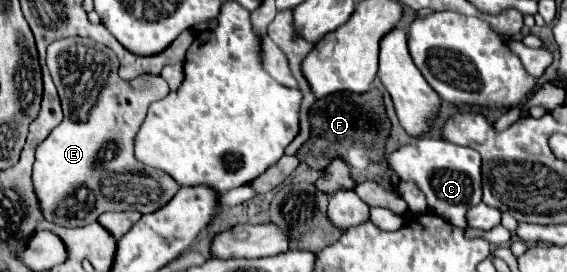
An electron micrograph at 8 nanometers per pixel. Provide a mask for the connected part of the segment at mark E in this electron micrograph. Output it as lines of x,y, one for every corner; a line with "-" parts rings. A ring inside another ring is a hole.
57,40
49,46
49,70
51,76
55,76
65,120
36,149
32,182
41,200
45,220
63,226
85,226
109,210
137,210
149,214
163,208
177,194
181,184
167,172
141,164
133,156
133,140
147,116
149,104
165,98
169,94
169,84
153,74
141,74
129,82
121,80
117,74
119,60
111,48
105,48
103,44
73,44
73,40

